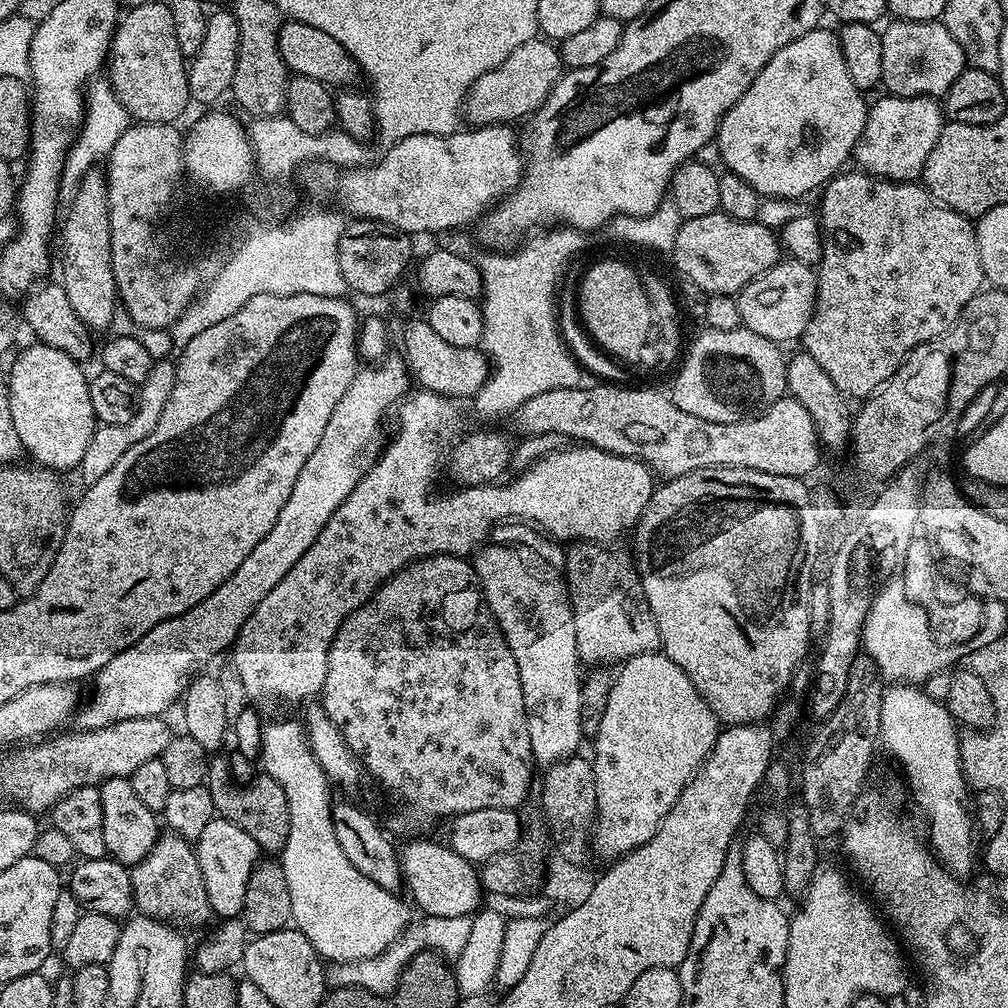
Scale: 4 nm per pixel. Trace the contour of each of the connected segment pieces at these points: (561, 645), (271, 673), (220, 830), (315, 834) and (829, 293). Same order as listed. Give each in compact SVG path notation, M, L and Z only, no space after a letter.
M491 542L485 543L483 547L475 553L474 567L476 569L476 578L480 581L480 591L484 594L484 601L490 606L490 610L494 614L494 618L498 622L498 626L502 630L502 634L506 638L506 642L510 646L510 654L514 654L514 662L518 662L518 674L522 678L522 698L526 706L526 730L530 730L530 746L532 747L532 759L537 765L547 766L557 764L559 760L565 760L566 757L573 755L577 751L576 748L582 741L582 733L580 723L582 722L582 714L580 707L582 706L582 694L580 686L582 683L582 661L578 654L578 646L576 645L576 635L574 634L574 614L572 613L572 604L568 601L568 590L563 583L560 584L555 580L553 573L546 570L545 565L539 563L532 554L525 554L518 548L507 548L501 544Z
M412 390L404 397L398 408L398 413L400 412L400 425L397 426L396 433L392 436L392 441L390 441L390 436L387 443L383 445L380 455L376 457L376 463L373 464L372 469L361 478L358 486L354 486L354 490L350 490L346 502L342 502L342 506L338 506L338 510L334 510L330 522L326 522L326 526L322 530L322 534L318 534L314 546L310 546L310 550L306 550L306 554L302 554L302 558L298 558L298 562L294 562L294 570L290 570L290 574L286 574L286 578L282 578L282 582L278 582L278 586L274 586L274 590L270 590L270 594L266 594L266 598L262 598L262 602L258 602L258 610L254 610L254 614L250 614L250 618L246 618L246 626L242 626L242 630L236 635L236 642L230 649L230 657L232 656L230 662L236 668L238 674L241 675L249 697L256 698L256 696L261 696L264 700L304 700L307 696L312 696L312 698L319 697L320 691L324 688L324 683L326 682L326 666L328 665L330 646L334 642L334 634L338 634L342 622L351 612L361 608L380 589L381 584L386 583L392 575L396 572L401 572L406 565L412 564L416 560L423 560L426 556L446 555L464 558L469 554L475 553L489 539L492 529L501 522L511 520L527 522L537 529L543 530L557 542L591 542L605 546L616 542L612 540L618 539L627 528L628 531L635 529L640 515L644 513L644 507L650 502L654 491L654 483L652 484L654 473L652 469L642 460L636 460L632 456L615 456L612 452L607 452L601 448L593 448L591 444L568 446L572 448L560 448L557 452L552 452L549 456L544 456L541 460L534 461L517 480L512 480L509 484L504 484L505 482L479 484L473 488L460 486L452 490L456 492L435 492L432 489L432 483L435 482L436 475L442 472L442 465L446 460L444 443L448 439L451 441L461 431L461 429L459 430L460 412L456 408L459 408L457 401L451 400L449 396L434 394L433 392Z
M214 818L194 841L194 847L202 878L205 879L211 911L220 918L239 917L244 910L250 874L262 856L258 842L254 842L254 838L250 838L250 834L242 830L242 826L234 826L234 822Z
M299 719L280 720L277 724L265 723L261 734L259 759L264 760L263 771L270 778L274 778L278 786L282 786L290 810L290 838L286 840L282 863L286 886L290 886L290 906L295 927L299 928L302 934L306 934L306 938L310 938L312 945L320 951L321 957L330 962L365 960L382 954L403 934L410 923L410 915L408 916L397 893L387 892L382 886L378 886L378 882L370 882L366 874L358 874L350 858L342 854L342 846L338 846L338 838L334 838L333 789L322 766L318 766L318 758L314 758L310 750L308 733L304 731L303 723Z
M844 170L833 176L819 193L821 196L818 219L822 243L820 263L815 269L816 305L802 337L802 348L810 354L810 358L814 358L814 362L818 362L818 366L822 366L822 370L826 370L826 374L830 374L834 386L838 386L838 390L843 392L845 397L867 398L900 369L901 362L908 357L909 352L915 350L920 344L926 344L930 340L943 336L949 328L954 327L966 302L970 302L970 298L974 298L977 292L981 291L985 278L982 262L978 258L976 225L969 217L963 216L961 212L955 212L953 208L948 208L944 204L939 204L928 193L923 183L885 180L878 176L869 176L863 170L848 171Z

